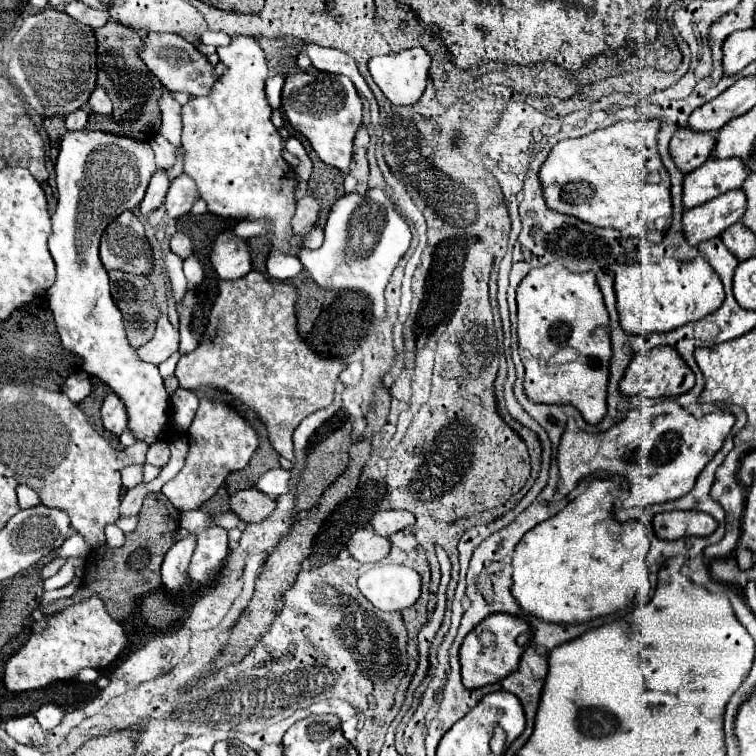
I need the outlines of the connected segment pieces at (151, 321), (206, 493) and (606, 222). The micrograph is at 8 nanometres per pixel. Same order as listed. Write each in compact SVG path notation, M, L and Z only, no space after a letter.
M109 270L111 296L123 312L123 326L131 346L147 344L155 332L159 308L153 298L153 286L145 276Z
M201 398L201 406L189 428L189 452L185 458L185 466L161 488L161 492L177 510L199 508L217 492L229 472L245 468L257 446L257 434L235 410L231 410L223 402Z
M621 120L581 138L557 142L539 170L539 182L543 186L547 208L553 208L559 214L575 216L591 226L615 228L625 238L645 238L659 244L671 224L671 194L669 174L657 154L657 130L657 120Z

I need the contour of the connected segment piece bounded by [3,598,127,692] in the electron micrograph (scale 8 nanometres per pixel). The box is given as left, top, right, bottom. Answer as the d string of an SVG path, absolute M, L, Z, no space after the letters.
M99 598L83 600L33 624L29 642L5 664L3 682L11 692L37 690L55 680L69 680L81 668L107 668L125 648L123 626L113 620Z

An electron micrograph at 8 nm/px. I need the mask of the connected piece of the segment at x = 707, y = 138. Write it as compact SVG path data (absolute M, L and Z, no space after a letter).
M681 128L669 142L669 154L681 174L689 174L707 162L715 146L715 138L707 132L691 132Z

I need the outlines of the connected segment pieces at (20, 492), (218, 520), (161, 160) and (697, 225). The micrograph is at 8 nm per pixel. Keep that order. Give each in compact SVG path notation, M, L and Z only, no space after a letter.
M17 486L17 498L19 498L19 508L21 510L41 504L37 492L33 488L29 488L29 486Z
M227 512L227 514L215 514L215 516L211 516L211 520L213 520L217 526L225 528L225 530L231 530L231 528L239 526L239 522L241 522L233 512Z
M159 134L151 140L151 148L155 152L155 162L157 162L157 170L169 170L175 166L177 162L177 148L173 144L169 144L165 138L161 138Z
M741 190L727 192L707 204L701 204L683 214L683 236L689 246L721 236L729 226L741 220L745 212L745 194Z

